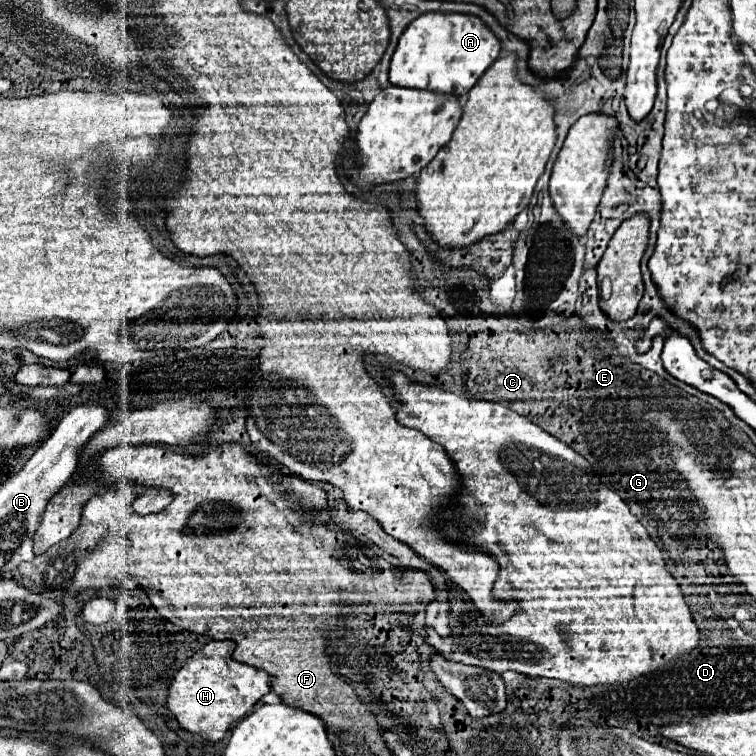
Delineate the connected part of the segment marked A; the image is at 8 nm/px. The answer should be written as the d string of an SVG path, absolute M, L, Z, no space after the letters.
M429 12L413 20L401 34L397 50L391 58L389 82L407 88L425 88L447 94L467 94L479 76L497 60L501 42L473 14Z

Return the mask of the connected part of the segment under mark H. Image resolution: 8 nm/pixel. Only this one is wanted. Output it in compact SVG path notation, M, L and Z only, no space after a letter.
M211 640L183 664L169 688L167 706L179 720L181 728L195 732L209 742L219 742L231 726L253 710L261 696L271 692L273 676L253 666L235 662L231 658L233 650L233 640Z

